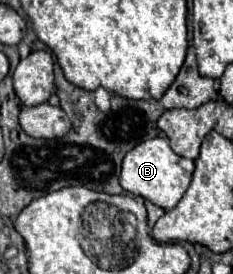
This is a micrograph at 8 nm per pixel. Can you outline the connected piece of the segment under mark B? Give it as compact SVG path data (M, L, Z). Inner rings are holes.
M154 137L150 141L138 143L134 149L126 153L120 173L120 185L128 193L140 195L142 199L152 201L162 209L174 209L192 181L192 171L194 171L192 159L176 155L166 137Z

